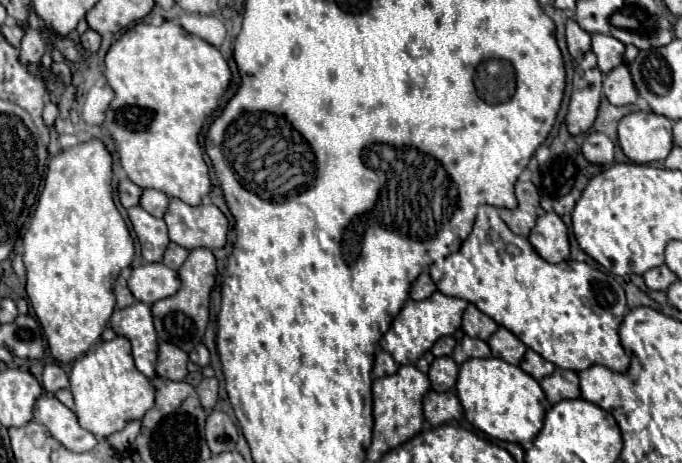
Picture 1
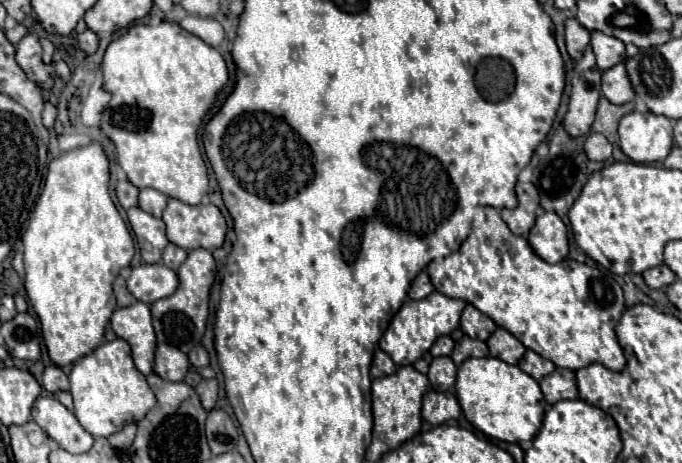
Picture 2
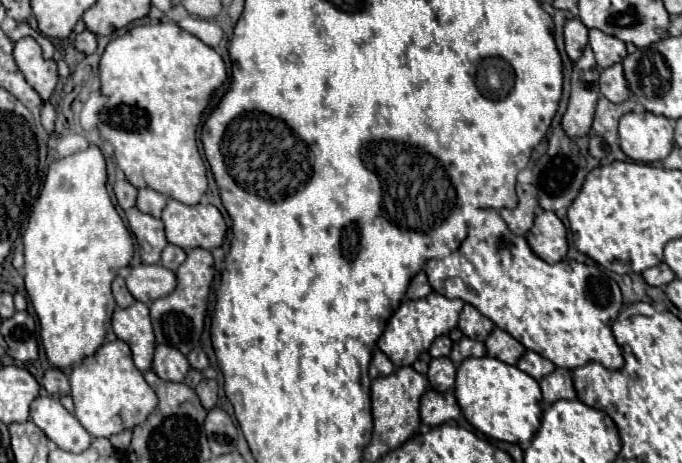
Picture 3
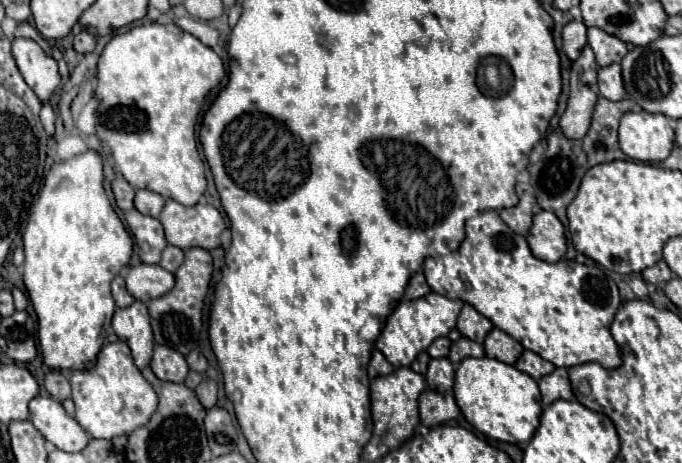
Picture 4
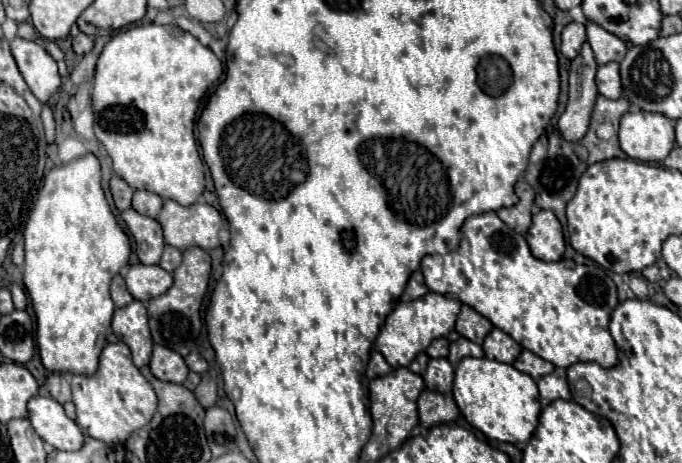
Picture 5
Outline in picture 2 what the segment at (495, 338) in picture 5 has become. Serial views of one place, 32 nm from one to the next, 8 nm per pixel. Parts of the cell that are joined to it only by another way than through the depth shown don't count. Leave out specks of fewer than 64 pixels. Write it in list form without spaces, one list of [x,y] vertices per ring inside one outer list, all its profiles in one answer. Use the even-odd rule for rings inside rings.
[[[496,328],[496,332],[486,340],[490,356],[500,358],[508,364],[518,364],[518,360],[522,358],[522,354],[526,352],[524,344],[518,342],[510,332],[506,332],[504,328]]]

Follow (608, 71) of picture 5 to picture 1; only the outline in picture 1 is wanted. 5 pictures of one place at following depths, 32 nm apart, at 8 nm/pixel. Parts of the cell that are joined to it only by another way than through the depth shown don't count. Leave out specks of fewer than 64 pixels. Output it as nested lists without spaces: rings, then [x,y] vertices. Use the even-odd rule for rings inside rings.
[[[626,64],[616,66],[612,72],[604,74],[604,94],[614,106],[624,106],[624,104],[634,104],[638,98],[638,92],[632,84],[630,72]]]

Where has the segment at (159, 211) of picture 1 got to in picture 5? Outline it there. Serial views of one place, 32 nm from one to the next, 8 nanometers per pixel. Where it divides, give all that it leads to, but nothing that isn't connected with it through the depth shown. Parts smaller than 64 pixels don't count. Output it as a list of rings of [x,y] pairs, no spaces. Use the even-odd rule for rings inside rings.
[[[136,190],[134,198],[132,198],[132,208],[138,214],[148,216],[148,218],[156,218],[162,204],[164,204],[164,200],[158,194],[152,194],[152,192],[146,192],[146,190]]]

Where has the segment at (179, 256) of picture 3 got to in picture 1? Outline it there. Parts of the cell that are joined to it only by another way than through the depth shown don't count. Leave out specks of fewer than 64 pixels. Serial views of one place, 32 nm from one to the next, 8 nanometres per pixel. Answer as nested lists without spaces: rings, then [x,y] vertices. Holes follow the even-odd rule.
[[[170,242],[168,248],[166,248],[166,252],[164,252],[164,264],[168,264],[168,268],[172,268],[172,270],[178,270],[184,264],[186,256],[188,256],[186,248]]]

